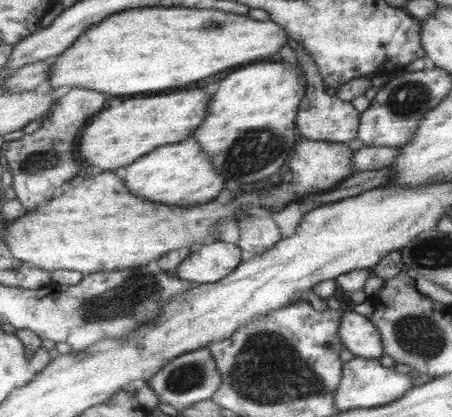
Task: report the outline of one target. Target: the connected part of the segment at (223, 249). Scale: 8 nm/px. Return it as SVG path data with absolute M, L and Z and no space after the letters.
M210 242L195 249L176 274L187 282L199 285L218 283L242 267L246 257L239 244Z

